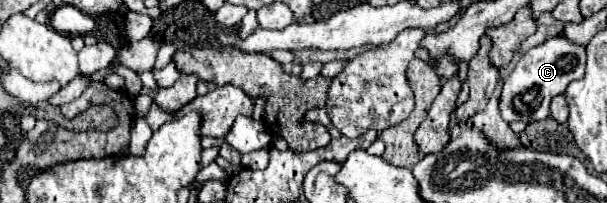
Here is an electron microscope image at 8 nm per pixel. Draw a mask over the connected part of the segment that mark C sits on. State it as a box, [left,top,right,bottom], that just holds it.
[500,34,586,124]

